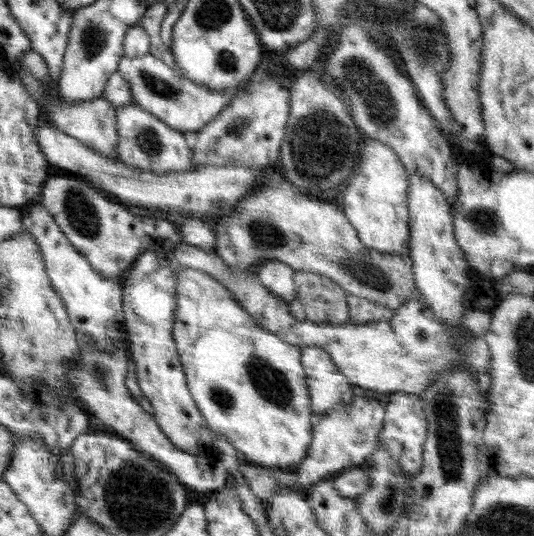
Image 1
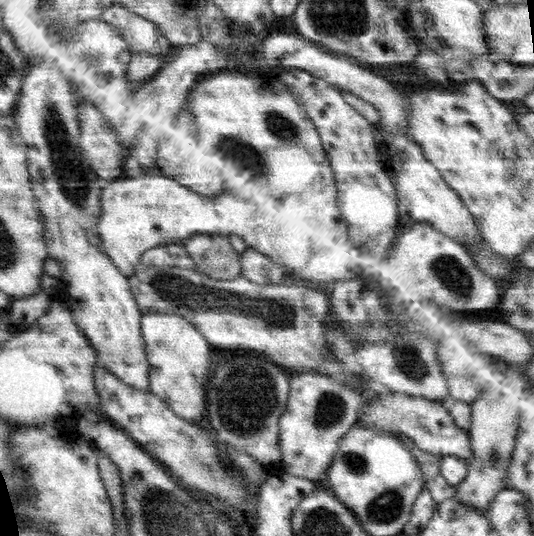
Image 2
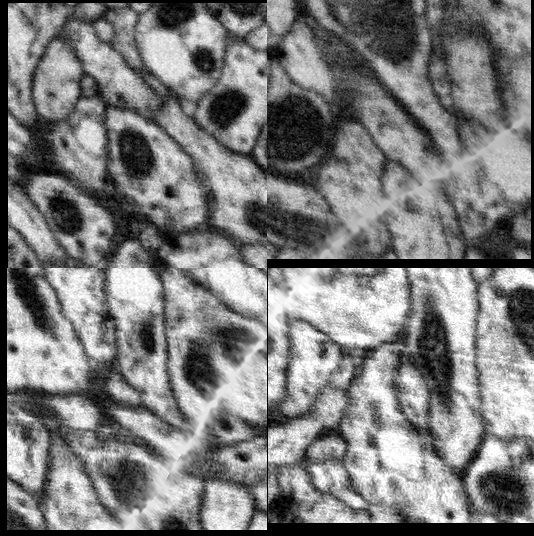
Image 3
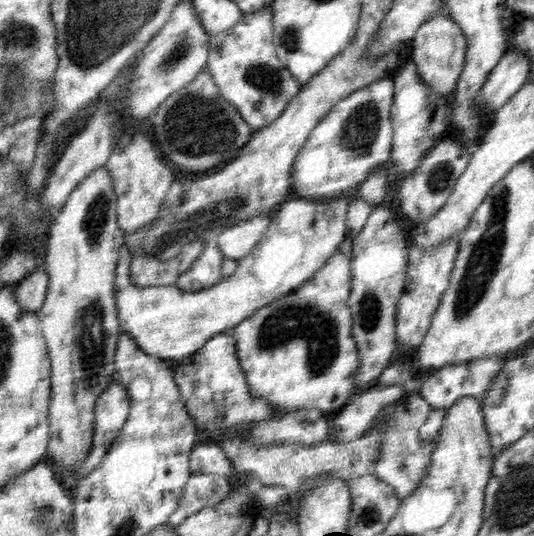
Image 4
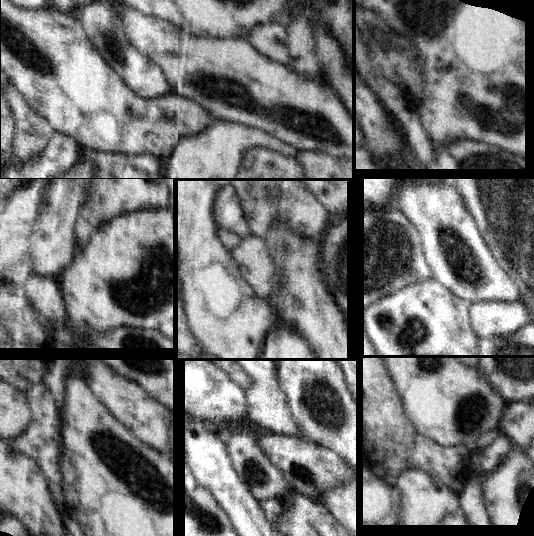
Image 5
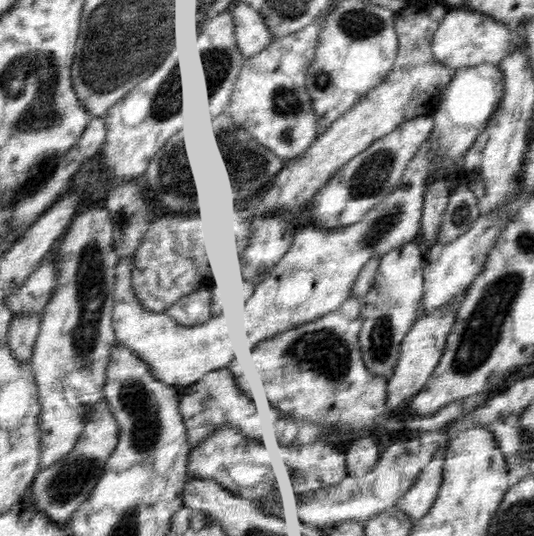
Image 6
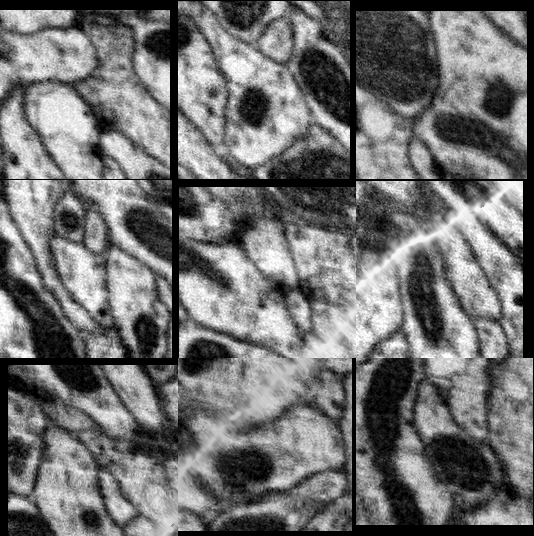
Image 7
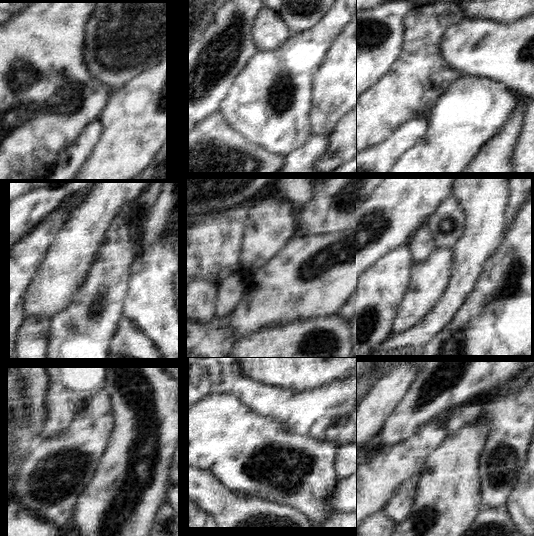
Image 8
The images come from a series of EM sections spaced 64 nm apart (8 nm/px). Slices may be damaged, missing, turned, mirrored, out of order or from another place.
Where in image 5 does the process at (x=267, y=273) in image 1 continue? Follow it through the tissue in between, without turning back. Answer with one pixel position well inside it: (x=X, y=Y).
(x=252, y=257)

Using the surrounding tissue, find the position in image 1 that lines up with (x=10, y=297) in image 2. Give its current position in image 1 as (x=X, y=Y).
(x=529, y=301)

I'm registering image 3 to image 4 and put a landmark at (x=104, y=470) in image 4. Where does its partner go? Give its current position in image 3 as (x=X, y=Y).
(x=428, y=452)

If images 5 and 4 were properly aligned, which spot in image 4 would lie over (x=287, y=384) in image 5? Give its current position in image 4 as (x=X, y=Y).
(x=347, y=177)

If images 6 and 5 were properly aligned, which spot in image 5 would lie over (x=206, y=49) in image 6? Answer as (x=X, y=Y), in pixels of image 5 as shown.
(x=491, y=275)

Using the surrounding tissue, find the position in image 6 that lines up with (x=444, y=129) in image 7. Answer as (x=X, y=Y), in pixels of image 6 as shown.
(x=69, y=117)

